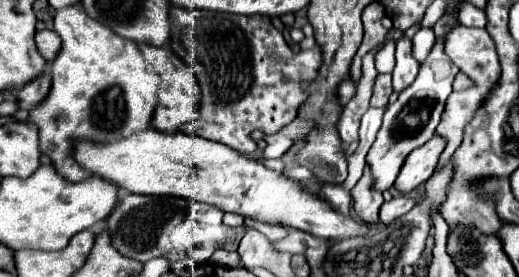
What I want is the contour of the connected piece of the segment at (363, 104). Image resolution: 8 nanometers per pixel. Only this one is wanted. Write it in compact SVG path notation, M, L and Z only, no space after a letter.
M388 29L384 41L374 47L372 51L368 51L362 59L362 79L358 81L358 95L342 109L340 113L340 119L336 123L336 129L338 129L338 135L342 139L342 143L350 145L352 141L358 141L358 127L360 127L360 119L362 115L368 111L370 107L370 97L372 97L372 87L374 87L374 79L378 75L376 67L374 67L374 55L388 43L388 41L394 41L394 39L400 39L404 35L404 31L400 29Z

